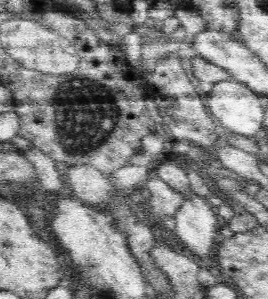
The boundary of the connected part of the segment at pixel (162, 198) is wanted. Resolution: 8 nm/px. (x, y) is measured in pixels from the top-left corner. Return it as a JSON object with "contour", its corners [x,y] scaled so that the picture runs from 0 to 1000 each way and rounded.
{"contour":[[[563,585],[549,595],[534,622],[560,639],[560,709],[578,729],[575,736],[597,739],[619,722],[653,729],[672,682],[683,676],[683,652],[653,642],[627,612],[616,612],[597,592]]]}

